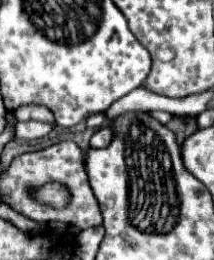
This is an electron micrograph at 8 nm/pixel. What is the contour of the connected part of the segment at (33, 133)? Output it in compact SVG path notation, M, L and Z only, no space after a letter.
M28 121L28 123L18 123L16 125L16 137L24 141L34 141L40 137L46 137L52 131L50 125L40 123L40 121Z

